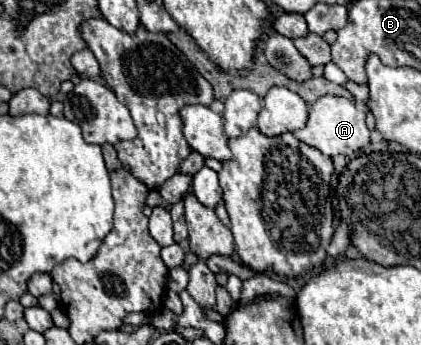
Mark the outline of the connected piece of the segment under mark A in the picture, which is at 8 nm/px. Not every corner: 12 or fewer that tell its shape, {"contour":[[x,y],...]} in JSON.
{"contour":[[337,95],[293,135],[329,157],[369,143],[367,109]]}

